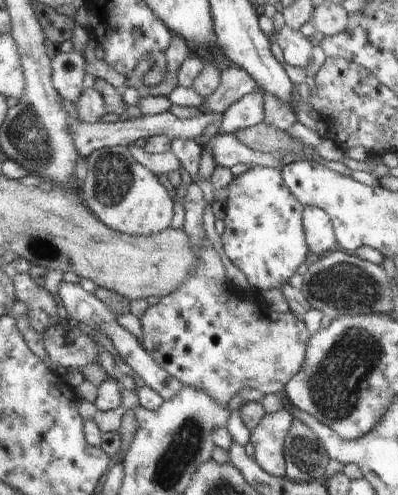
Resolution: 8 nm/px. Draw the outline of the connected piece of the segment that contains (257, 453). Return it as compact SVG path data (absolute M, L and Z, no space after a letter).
M285 407L275 413L266 413L259 425L250 431L250 442L254 447L253 459L263 471L278 478L286 477L284 441L293 418Z

